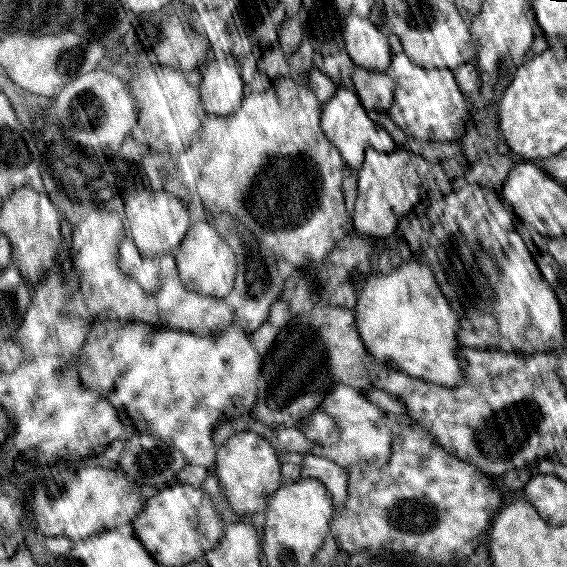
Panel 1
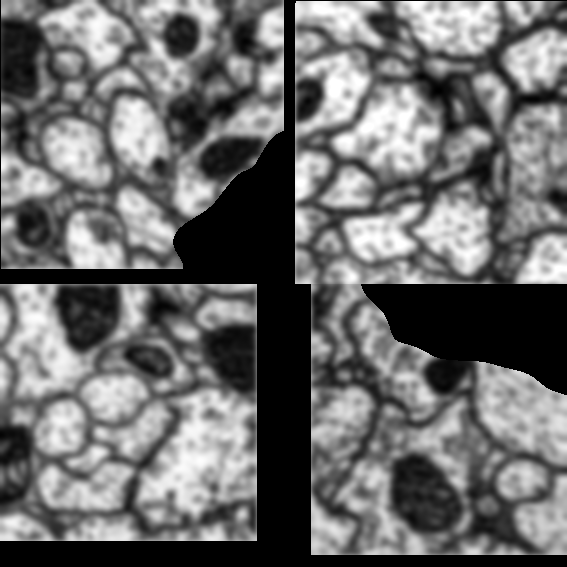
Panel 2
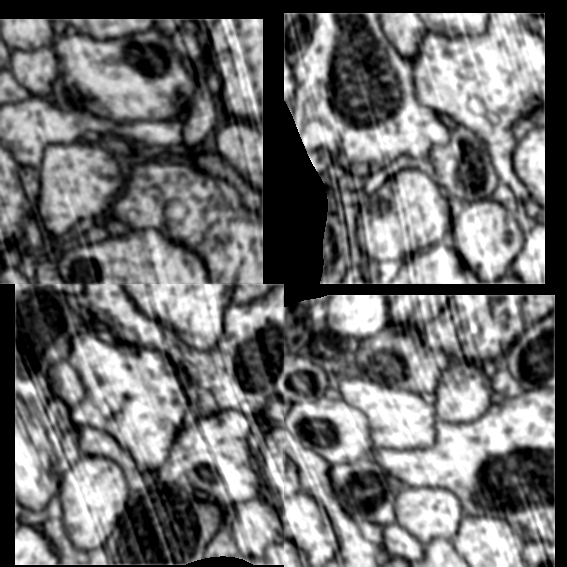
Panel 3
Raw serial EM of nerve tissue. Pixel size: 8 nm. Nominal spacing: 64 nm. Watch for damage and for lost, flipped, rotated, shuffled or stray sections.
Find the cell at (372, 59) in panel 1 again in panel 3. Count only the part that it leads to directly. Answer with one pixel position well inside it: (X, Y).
(22, 25)

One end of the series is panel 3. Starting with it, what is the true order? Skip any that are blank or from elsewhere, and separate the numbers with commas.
3, 2, 1

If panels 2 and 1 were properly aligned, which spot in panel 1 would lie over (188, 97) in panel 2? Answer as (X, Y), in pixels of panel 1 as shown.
(356, 548)

